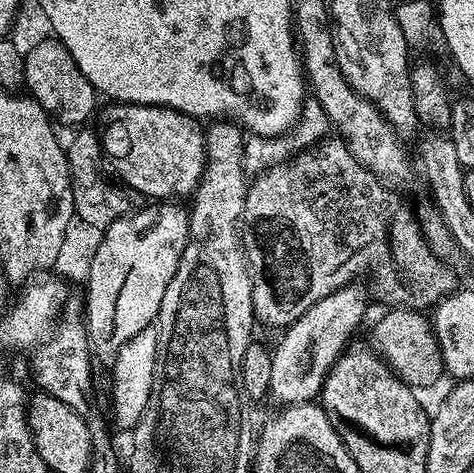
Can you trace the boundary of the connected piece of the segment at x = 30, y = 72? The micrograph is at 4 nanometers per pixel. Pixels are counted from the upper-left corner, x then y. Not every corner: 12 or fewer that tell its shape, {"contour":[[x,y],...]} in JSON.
{"contour":[[51,36],[25,55],[24,86],[55,123],[78,126],[99,95]]}

